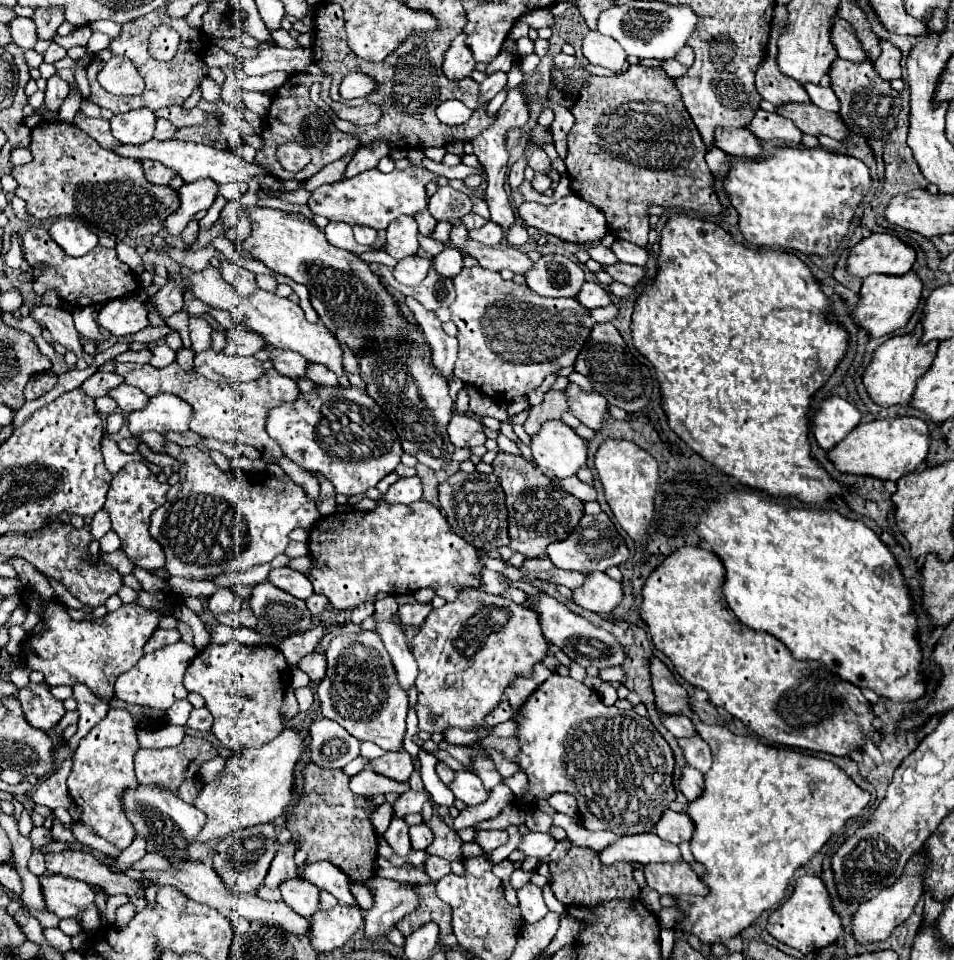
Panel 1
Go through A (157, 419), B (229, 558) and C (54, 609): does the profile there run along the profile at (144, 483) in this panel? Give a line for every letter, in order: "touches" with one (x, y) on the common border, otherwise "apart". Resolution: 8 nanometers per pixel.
A: apart
B: touches (153, 536)
C: apart

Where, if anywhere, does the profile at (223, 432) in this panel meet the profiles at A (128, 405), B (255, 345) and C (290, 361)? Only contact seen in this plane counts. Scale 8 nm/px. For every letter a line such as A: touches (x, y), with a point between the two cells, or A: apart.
A: touches (139, 389)
B: apart
C: touches (283, 374)

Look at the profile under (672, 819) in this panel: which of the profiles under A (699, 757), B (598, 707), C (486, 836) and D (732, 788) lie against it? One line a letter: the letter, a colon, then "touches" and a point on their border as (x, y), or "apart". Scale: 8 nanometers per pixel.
A: apart
B: touches (660, 817)
C: apart
D: touches (694, 826)

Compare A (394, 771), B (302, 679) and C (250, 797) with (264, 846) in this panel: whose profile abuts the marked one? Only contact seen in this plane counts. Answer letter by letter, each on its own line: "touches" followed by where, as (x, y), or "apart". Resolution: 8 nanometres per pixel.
A: apart
B: apart
C: touches (242, 829)

